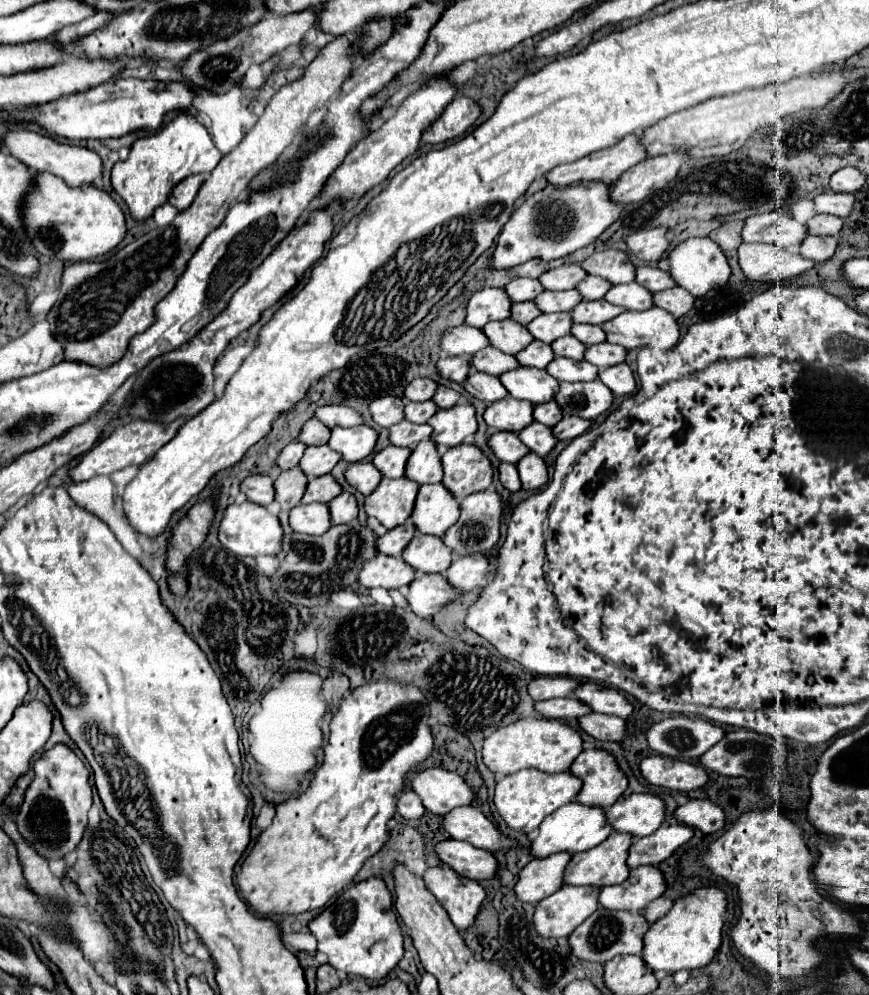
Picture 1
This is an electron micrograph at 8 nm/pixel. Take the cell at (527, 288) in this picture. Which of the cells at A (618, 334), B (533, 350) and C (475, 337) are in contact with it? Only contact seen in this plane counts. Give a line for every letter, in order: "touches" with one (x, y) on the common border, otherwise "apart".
A: apart
B: apart
C: apart

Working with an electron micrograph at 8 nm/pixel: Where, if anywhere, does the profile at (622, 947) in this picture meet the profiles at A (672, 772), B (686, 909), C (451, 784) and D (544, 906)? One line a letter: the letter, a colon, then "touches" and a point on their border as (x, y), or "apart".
A: apart
B: touches (643, 939)
C: apart
D: touches (583, 921)

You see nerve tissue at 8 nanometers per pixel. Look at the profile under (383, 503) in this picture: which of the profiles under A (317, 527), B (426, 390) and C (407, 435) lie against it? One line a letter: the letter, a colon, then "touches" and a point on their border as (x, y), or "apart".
A: apart
B: apart
C: apart

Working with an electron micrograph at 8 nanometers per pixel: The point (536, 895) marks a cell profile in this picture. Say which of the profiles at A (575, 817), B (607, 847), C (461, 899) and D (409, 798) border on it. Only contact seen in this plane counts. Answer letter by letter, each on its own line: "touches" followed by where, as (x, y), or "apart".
A: touches (553, 853)
B: touches (565, 868)
C: apart
D: apart

